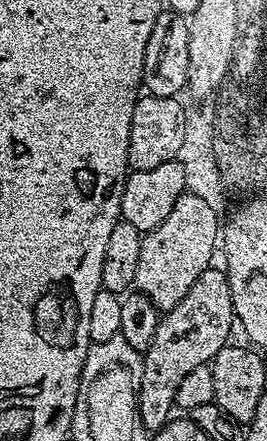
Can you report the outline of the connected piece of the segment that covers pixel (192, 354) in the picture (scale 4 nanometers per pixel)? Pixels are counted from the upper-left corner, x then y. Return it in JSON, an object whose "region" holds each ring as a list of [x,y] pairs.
{"region":[[[210,265],[190,285],[190,293],[174,305],[174,309],[163,312],[160,317],[160,324],[154,333],[154,339],[150,341],[148,350],[143,352],[142,358],[144,368],[140,378],[140,392],[138,393],[138,409],[143,421],[158,421],[158,405],[164,405],[164,381],[182,381],[186,373],[193,369],[198,369],[205,365],[211,364],[212,358],[219,353],[229,342],[228,334],[234,331],[234,316],[232,313],[232,298],[230,297],[230,285],[228,284],[227,274],[220,271],[216,265]]]}

